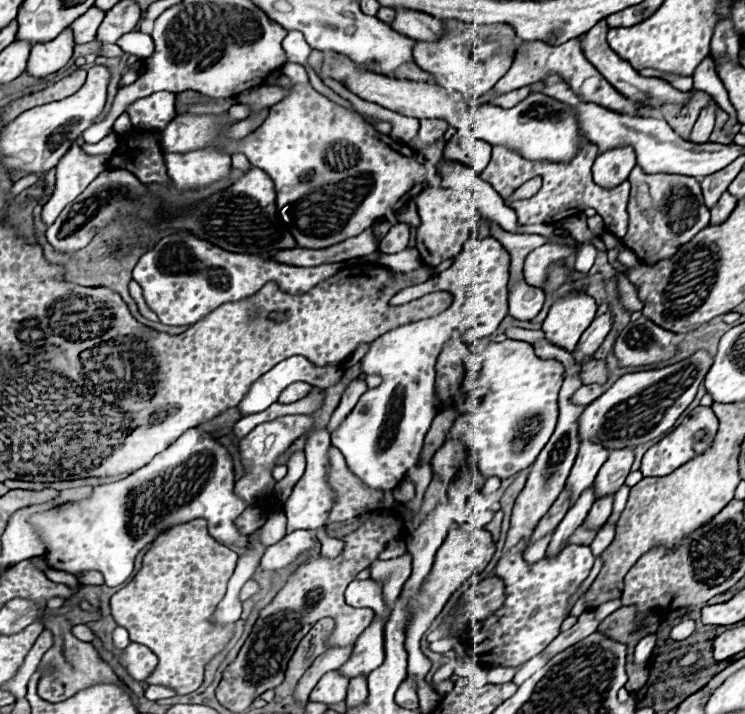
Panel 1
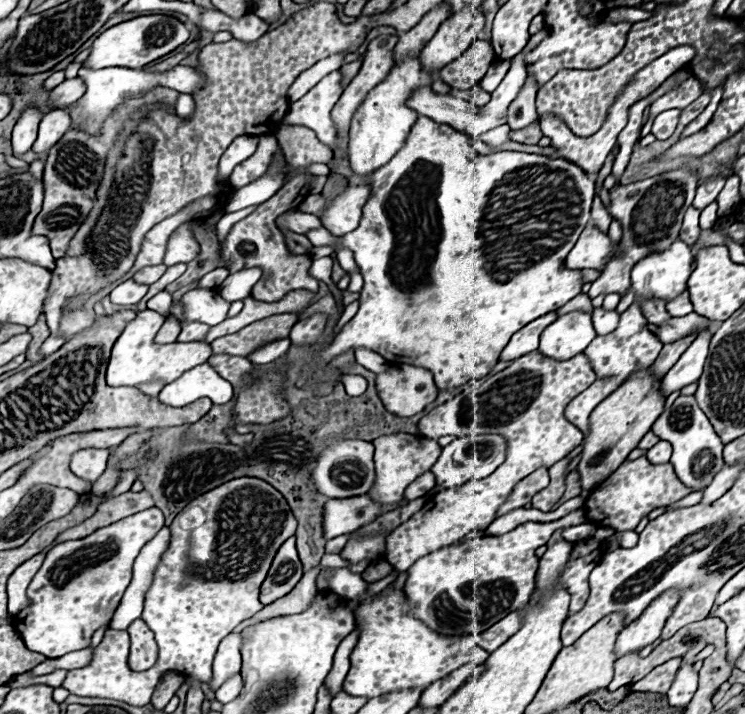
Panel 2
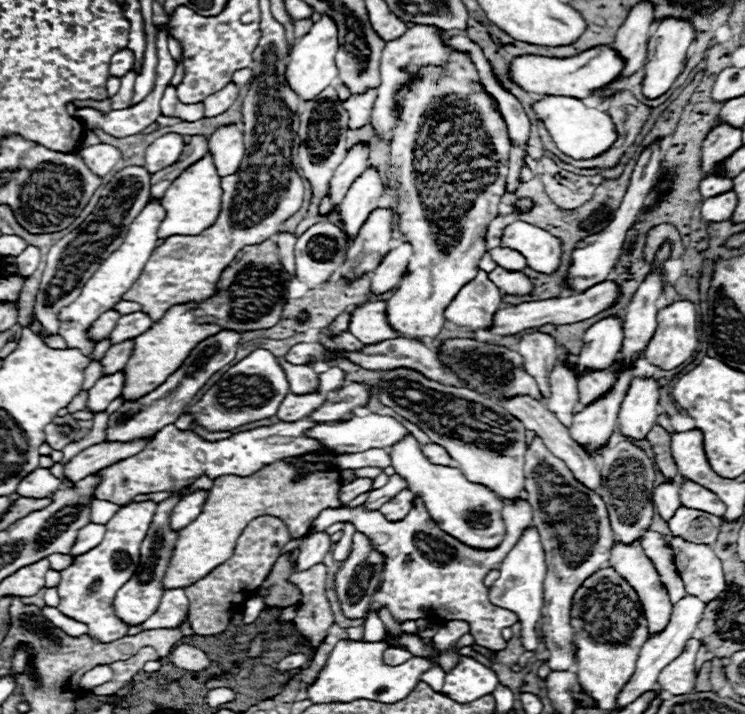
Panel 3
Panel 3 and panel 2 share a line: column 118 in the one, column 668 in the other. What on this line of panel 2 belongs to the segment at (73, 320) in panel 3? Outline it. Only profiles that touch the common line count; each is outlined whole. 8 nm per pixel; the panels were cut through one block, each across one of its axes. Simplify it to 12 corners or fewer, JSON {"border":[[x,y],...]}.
{"border":[[678,238],[630,272],[638,298],[672,300],[688,286],[690,248]]}

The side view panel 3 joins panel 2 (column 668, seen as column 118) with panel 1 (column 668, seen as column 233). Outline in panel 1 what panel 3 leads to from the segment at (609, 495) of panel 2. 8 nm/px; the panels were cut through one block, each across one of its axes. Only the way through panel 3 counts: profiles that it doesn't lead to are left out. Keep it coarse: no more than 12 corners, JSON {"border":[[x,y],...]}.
{"border":[[696,406],[642,458],[644,476],[668,476],[700,456],[718,432]]}

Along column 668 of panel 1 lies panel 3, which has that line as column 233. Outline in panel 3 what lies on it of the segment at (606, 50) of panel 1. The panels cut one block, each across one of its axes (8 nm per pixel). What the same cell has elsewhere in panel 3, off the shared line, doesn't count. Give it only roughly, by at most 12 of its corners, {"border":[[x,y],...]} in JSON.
{"border":[[232,82],[204,100],[204,116],[226,112],[240,94]]}

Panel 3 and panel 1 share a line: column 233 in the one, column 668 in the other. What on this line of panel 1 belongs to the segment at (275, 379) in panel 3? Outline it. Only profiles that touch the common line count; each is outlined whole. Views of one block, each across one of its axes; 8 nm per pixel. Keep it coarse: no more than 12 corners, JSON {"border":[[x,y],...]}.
{"border":[[714,358],[622,376],[578,418],[606,450],[662,436]]}

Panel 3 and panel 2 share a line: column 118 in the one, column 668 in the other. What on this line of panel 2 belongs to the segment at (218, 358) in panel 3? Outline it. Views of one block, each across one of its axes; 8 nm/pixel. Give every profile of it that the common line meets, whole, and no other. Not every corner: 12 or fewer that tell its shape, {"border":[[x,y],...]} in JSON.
{"border":[[694,394],[678,396],[652,432],[674,448],[678,478],[704,490],[722,442]]}

